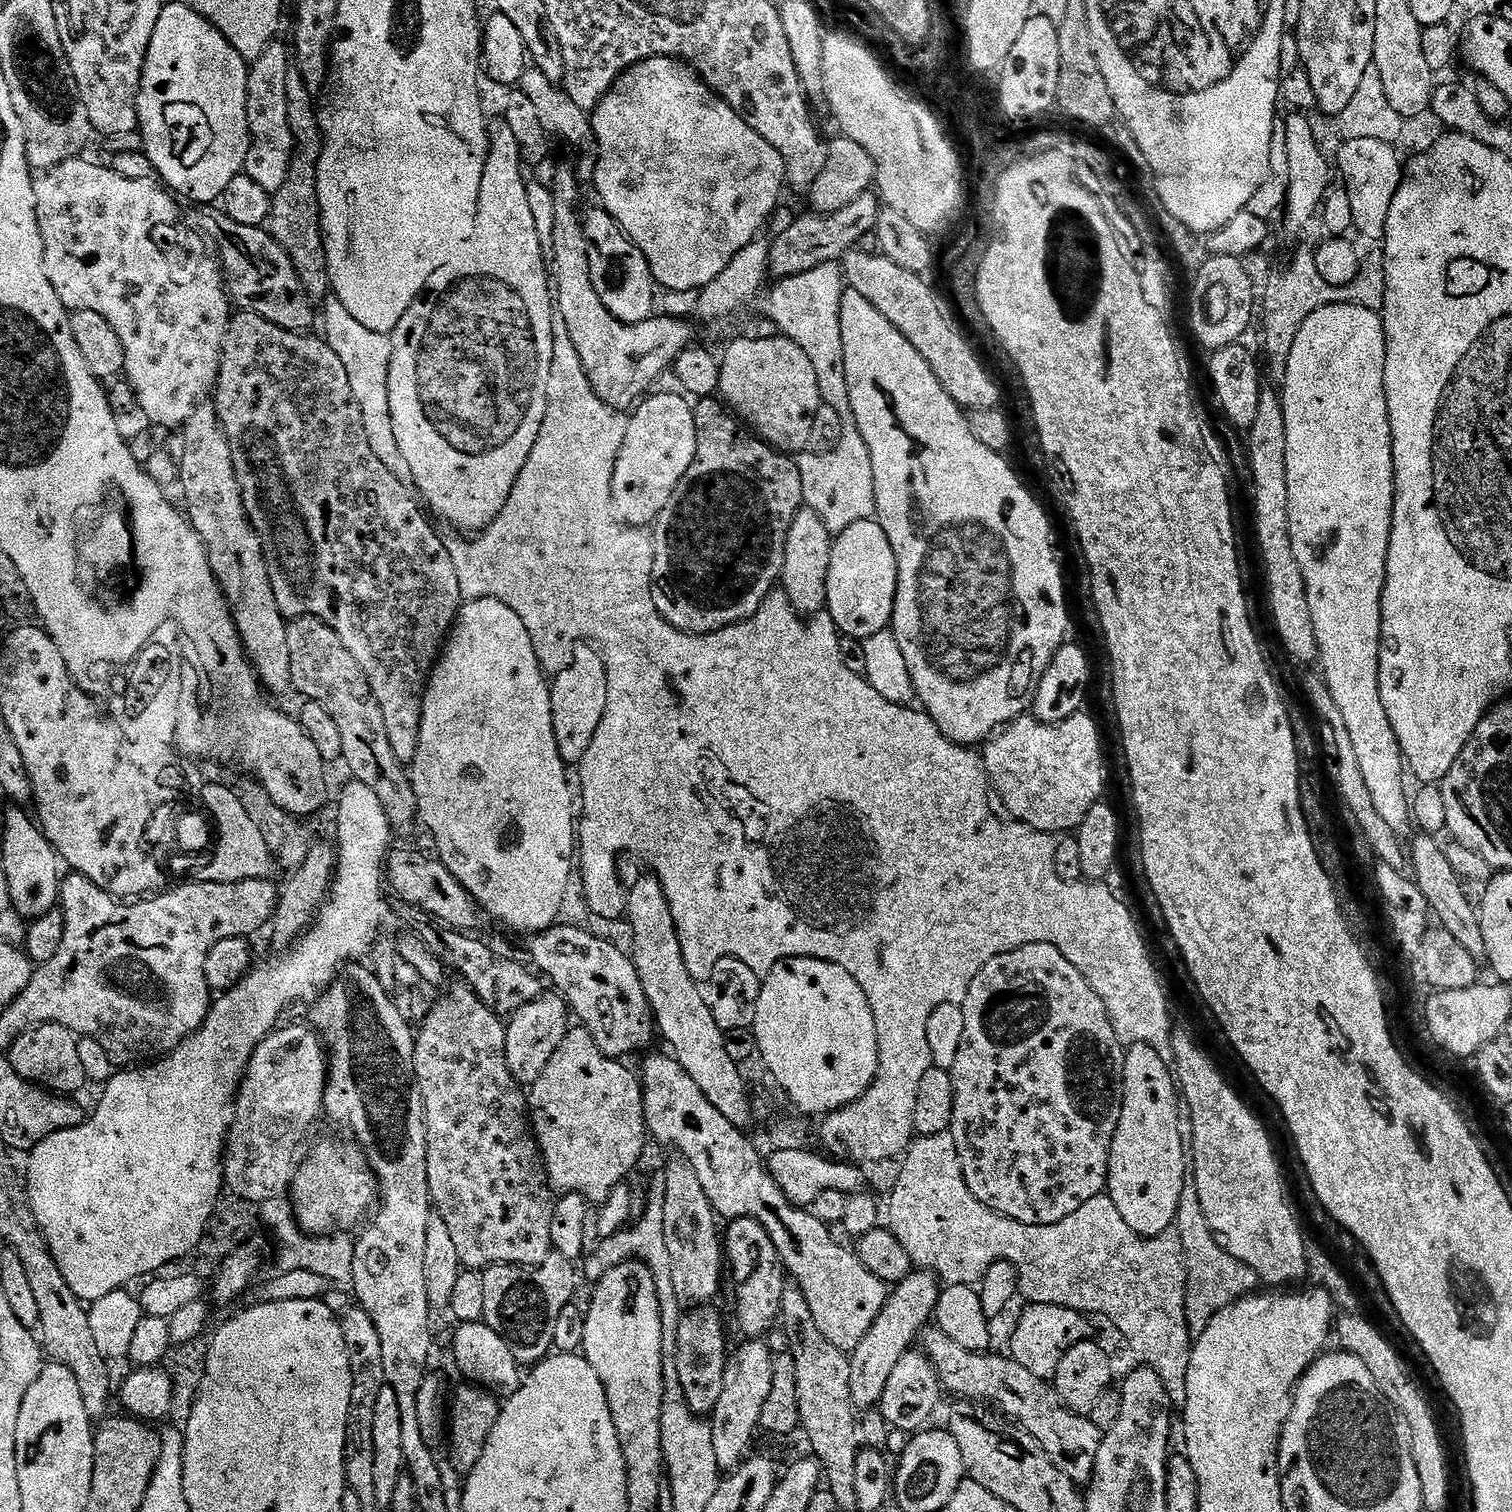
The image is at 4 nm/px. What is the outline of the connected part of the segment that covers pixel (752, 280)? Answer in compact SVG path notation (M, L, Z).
M757 238L742 250L738 250L738 254L734 254L730 266L726 266L726 270L722 270L722 274L718 274L718 278L714 278L714 282L710 282L699 291L665 291L659 297L659 307L668 314L688 314L684 312L692 312L696 308L697 314L708 324L734 315L739 308L746 307L759 294L760 287L763 286L764 280L766 281L769 245L767 243L763 244L762 241L763 239Z

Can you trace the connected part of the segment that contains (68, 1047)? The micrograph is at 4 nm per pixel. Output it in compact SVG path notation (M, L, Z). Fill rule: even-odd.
M37 1024L34 1028L27 1028L23 1034L15 1040L8 1049L7 1058L31 1084L37 1084L40 1088L47 1088L49 1092L57 1094L76 1094L80 1087L86 1084L86 1070L82 1070L82 1058L78 1055L78 1037L66 1026L61 1024Z

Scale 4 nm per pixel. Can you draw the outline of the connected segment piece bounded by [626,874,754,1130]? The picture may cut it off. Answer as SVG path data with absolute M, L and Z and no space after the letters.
M645 874L633 888L627 889L626 920L632 923L632 932L636 935L636 945L630 948L630 955L650 1002L659 1035L668 1042L677 1062L718 1112L734 1127L748 1129L754 1122L754 1104L742 1076L743 1069L728 1055L724 1032L714 1019L711 1003L699 989L699 981L686 970L674 914L670 914L670 902L655 876Z

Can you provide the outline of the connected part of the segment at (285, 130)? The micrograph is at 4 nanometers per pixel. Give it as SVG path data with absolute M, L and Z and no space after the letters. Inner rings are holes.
M274 42L262 50L262 58L251 61L246 86L246 118L250 146L246 154L243 175L254 178L262 190L275 194L282 190L290 170L294 138L290 134L290 110L286 102L286 78L290 71L290 48L287 43Z

